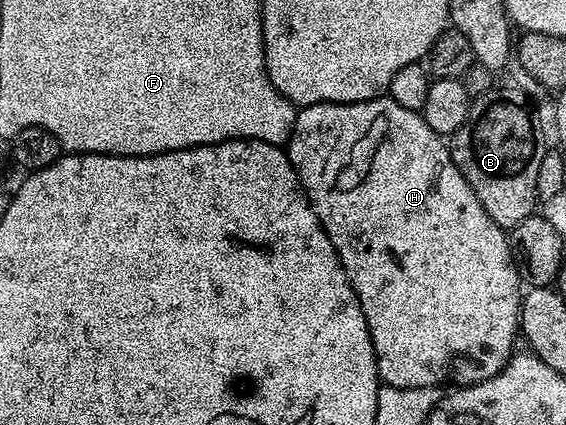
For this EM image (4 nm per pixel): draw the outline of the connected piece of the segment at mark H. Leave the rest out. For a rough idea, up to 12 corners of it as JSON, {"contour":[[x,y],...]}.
{"contour":[[389,98],[285,151],[392,388],[493,378],[521,274]]}

